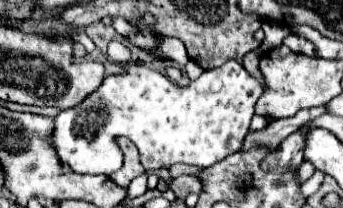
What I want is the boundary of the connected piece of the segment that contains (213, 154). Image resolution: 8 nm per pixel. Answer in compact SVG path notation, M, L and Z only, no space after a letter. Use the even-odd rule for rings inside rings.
M230 59L216 69L204 71L188 87L178 87L166 75L152 71L148 67L130 65L118 75L108 75L104 83L98 87L98 91L86 97L82 105L60 111L54 117L54 129L48 141L52 143L62 165L68 165L74 173L84 175L110 175L122 167L122 151L114 143L116 135L128 137L138 147L140 163L146 171L156 171L162 167L170 167L174 163L210 167L222 161L226 155L236 153L240 149L250 129L254 105L262 91L262 85L250 73L246 73L246 69L238 65L236 59Z

